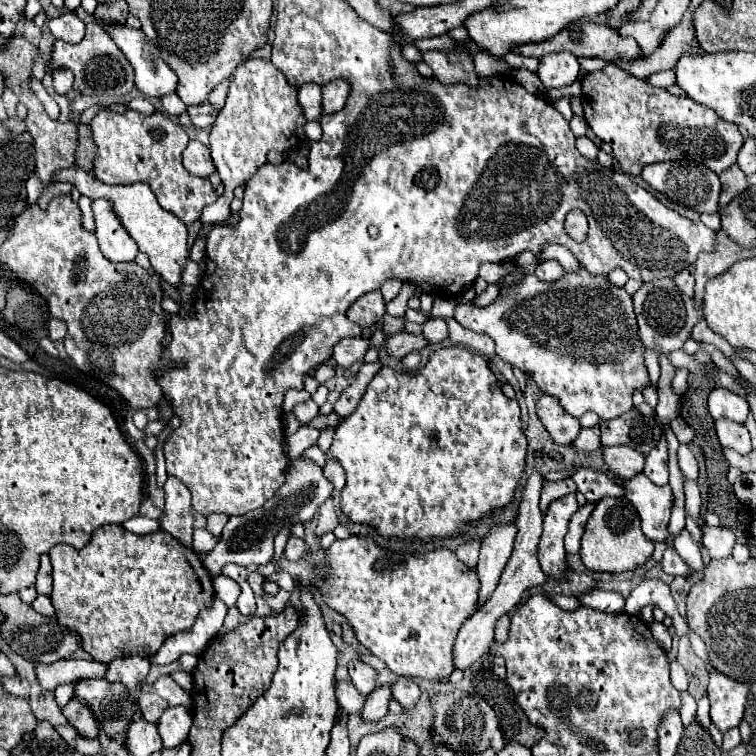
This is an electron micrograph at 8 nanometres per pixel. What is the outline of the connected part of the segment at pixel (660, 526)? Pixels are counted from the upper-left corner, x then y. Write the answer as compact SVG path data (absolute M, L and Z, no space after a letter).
M639 474L625 482L625 498L635 506L643 534L653 542L667 542L673 506L671 488L667 484L657 486L645 474Z

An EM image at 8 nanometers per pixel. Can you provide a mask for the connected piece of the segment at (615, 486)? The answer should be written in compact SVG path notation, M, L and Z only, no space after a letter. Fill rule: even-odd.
M581 468L573 474L573 480L577 484L577 490L581 490L587 498L587 502L597 502L603 496L623 496L623 486L619 480L611 478L607 472L593 472L587 468Z

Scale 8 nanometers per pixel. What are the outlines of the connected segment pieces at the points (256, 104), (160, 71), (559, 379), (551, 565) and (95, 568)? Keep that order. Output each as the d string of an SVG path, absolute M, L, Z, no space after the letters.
M245 60L245 64L235 70L227 102L211 128L211 156L225 184L225 192L215 204L203 210L201 222L209 226L227 222L231 216L233 190L243 186L249 176L253 176L257 168L267 162L265 156L269 150L287 152L289 148L297 146L305 138L305 122L303 110L297 104L297 88L289 86L285 76L271 62Z
M125 24L103 26L135 70L137 88L151 98L161 98L177 90L177 74L163 62L157 46L141 32Z
M583 268L579 274L565 274L559 282L541 282L527 276L519 284L505 286L487 308L457 304L453 318L473 332L489 334L495 340L497 356L503 362L517 366L519 370L531 370L541 392L555 396L575 418L587 410L597 412L601 420L617 418L631 408L633 392L643 390L649 384L649 372L643 358L645 346L637 334L631 296L625 288L613 286L607 276L593 276Z
M567 494L551 502L545 520L543 520L543 534L539 542L539 564L543 572L551 578L563 578L567 564L565 564L565 548L563 538L567 534L567 524L571 516L577 512L575 494Z
M99 526L93 532L93 538L81 548L75 550L67 544L55 546L51 552L53 564L53 604L57 610L57 620L61 626L77 630L81 636L81 648L93 656L97 662L111 662L113 658L127 656L153 656L167 636L181 630L189 630L195 624L195 618L203 606L211 604L213 584L209 572L205 572L199 560L195 570L189 564L187 556L195 556L193 550L183 546L169 532L159 530L151 534L133 534L123 526Z

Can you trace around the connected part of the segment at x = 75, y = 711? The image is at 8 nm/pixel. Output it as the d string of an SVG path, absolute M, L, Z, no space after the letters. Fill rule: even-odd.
M75 698L63 708L65 718L69 718L69 724L77 730L79 736L83 738L97 738L99 736L99 728L97 728L97 720L93 718L91 710L83 704L77 702Z

